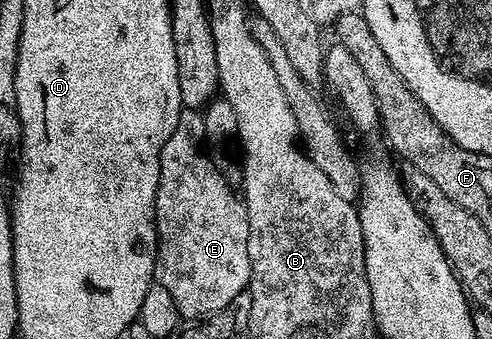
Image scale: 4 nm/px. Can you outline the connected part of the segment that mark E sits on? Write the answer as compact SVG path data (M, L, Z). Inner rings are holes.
M181 109L178 128L160 149L160 175L156 193L155 281L166 288L177 304L179 317L199 320L226 308L234 296L245 293L250 280L250 220L244 199L215 166L204 140L204 115L200 110Z

